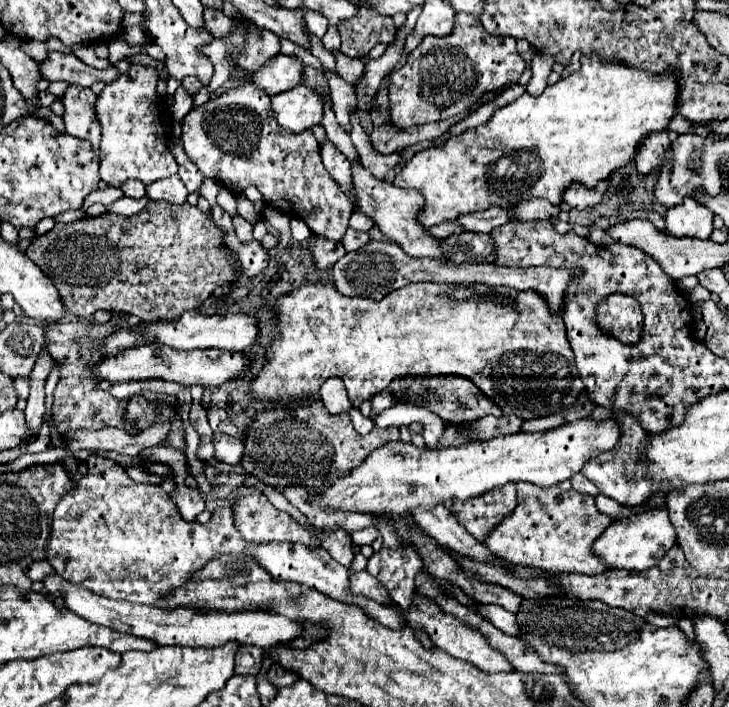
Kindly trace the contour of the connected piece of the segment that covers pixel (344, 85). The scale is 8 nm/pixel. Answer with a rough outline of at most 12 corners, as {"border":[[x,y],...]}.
{"border":[[322,68],[338,122],[350,132],[356,90],[338,72]]}

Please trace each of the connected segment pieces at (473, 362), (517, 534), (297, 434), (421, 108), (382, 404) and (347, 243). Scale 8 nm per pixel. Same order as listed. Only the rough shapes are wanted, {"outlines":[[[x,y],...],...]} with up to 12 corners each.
{"outlines":[[[302,284],[252,390],[336,376],[354,408],[400,376],[470,378],[522,420],[584,384],[536,292],[384,300]],[[518,482],[484,544],[554,574],[608,570],[590,544],[610,526],[594,498]],[[322,402],[260,412],[242,466],[322,488],[398,428],[360,436]],[[456,14],[388,74],[398,128],[520,80],[510,36]],[[386,394],[372,398],[372,418],[390,408],[396,400]],[[348,228],[342,244],[348,252],[366,244],[368,232],[354,232]]]}

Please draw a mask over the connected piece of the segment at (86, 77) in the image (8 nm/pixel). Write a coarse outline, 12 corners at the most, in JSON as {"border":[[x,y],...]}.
{"border":[[48,52],[38,64],[44,80],[92,86],[118,76],[114,66],[96,70],[74,54]]}

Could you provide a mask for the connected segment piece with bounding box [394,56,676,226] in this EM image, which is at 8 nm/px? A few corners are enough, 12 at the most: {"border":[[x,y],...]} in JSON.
{"border":[[582,56],[394,184],[422,226],[594,188],[676,114],[674,74]]}

